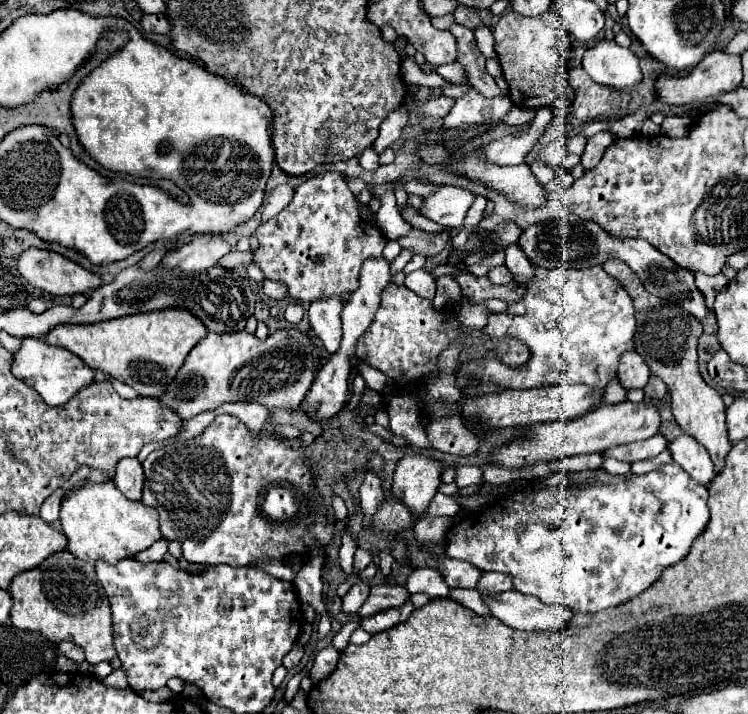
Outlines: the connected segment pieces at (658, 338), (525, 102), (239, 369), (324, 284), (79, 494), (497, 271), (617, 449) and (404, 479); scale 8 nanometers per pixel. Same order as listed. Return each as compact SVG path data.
M608 260L602 266L612 278L616 278L624 290L634 300L636 308L636 352L644 358L648 364L650 372L660 376L668 390L670 390L672 414L676 418L676 424L690 436L694 436L700 444L706 446L712 462L714 462L714 472L720 474L724 468L724 458L732 448L732 442L728 440L726 432L726 406L722 402L720 392L710 388L700 372L698 372L698 354L696 354L696 344L702 334L702 324L692 316L686 314L684 310L668 308L664 302L650 292L644 290L640 284L640 278L620 260Z
M508 12L498 18L494 26L494 50L502 66L504 78L508 82L510 100L522 108L544 108L554 102L554 98L566 96L574 98L574 90L566 76L566 66L572 54L572 44L568 30L560 26L556 16L550 12L528 18L516 12Z
M246 330L232 332L232 334L216 334L210 332L204 340L200 340L188 354L184 368L180 368L180 374L172 380L168 390L160 394L158 402L164 408L170 408L172 412L180 414L180 418L194 418L196 414L216 410L224 402L258 402L266 406L268 410L272 408L286 408L296 412L304 398L306 392L310 390L318 368L320 368L322 356L318 348L312 344L308 334L302 334L300 330L278 330L276 334L268 336L264 342L260 342L254 334L248 334Z
M324 172L298 186L290 204L280 214L258 226L256 238L260 240L260 248L254 252L254 264L260 266L270 280L284 282L288 286L288 296L294 302L314 302L324 296L354 292L358 288L362 262L366 258L382 256L386 244L386 238L378 228L368 228L360 222L356 198L348 190L342 172Z
M114 482L88 484L74 490L60 508L60 522L68 538L68 550L86 562L104 560L116 564L124 558L132 558L162 538L158 524L158 510L144 506L142 502L128 500Z
M506 266L492 268L492 270L488 272L488 278L490 278L490 282L494 282L494 284L510 284L510 282L512 282L512 274L510 274L510 270L508 270Z
M656 434L648 440L630 442L630 444L624 444L624 446L614 446L614 448L602 452L602 456L624 460L624 462L636 462L636 460L644 460L644 458L650 458L650 456L658 456L664 448L666 448L666 438L662 434Z
M416 454L404 456L394 472L392 494L396 494L396 498L404 502L404 506L408 506L414 516L420 516L438 492L440 474L442 462Z

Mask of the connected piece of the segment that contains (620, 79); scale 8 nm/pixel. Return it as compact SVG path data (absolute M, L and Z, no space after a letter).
M600 40L588 48L582 58L582 66L594 82L616 90L634 88L642 80L636 54L618 46L614 40Z

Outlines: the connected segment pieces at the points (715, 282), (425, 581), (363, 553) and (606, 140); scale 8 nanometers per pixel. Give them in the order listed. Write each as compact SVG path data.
M696 272L696 288L704 294L706 298L706 308L712 310L712 304L714 304L714 298L718 292L722 292L728 284L728 278L724 274L718 274L718 276L706 276L706 274L700 274Z
M430 568L414 570L408 577L405 587L410 594L426 592L430 598L448 596L448 586L442 582L442 576L438 571Z
M358 548L356 554L354 554L354 568L356 568L356 574L360 574L360 572L362 572L362 570L372 562L372 560L374 560L372 552Z
M598 132L596 136L588 138L588 144L586 144L586 150L582 154L582 166L586 170L592 170L598 160L604 156L604 150L610 146L610 142L614 142L616 138L610 134L610 132Z

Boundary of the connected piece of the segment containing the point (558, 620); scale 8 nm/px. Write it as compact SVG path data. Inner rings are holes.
M508 590L496 598L484 598L494 618L502 620L506 626L524 632L552 632L566 630L574 616L568 606L548 606L538 598Z

